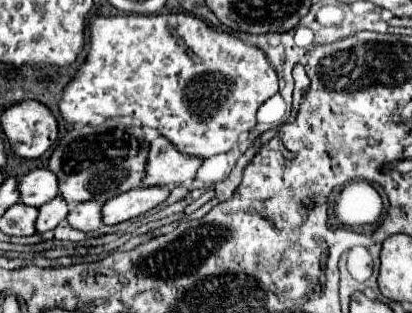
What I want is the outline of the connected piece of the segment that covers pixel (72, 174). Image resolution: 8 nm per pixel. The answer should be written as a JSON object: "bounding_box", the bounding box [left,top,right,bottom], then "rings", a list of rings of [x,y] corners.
{"bounding_box":[48,118,148,202],"rings":[[[112,118],[100,126],[76,126],[68,130],[54,148],[48,170],[56,174],[60,196],[66,202],[104,202],[140,186],[146,158],[148,142],[142,128],[132,126],[130,118]]]}

